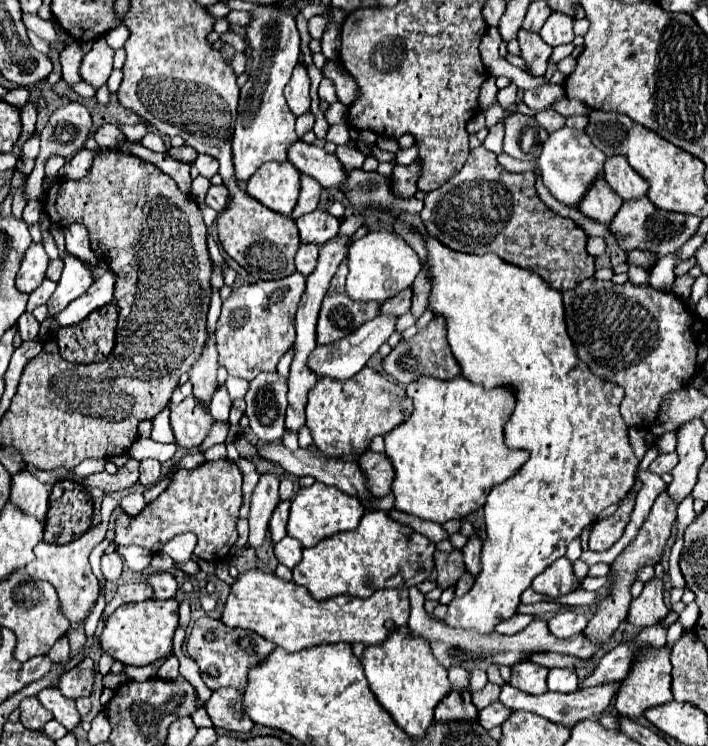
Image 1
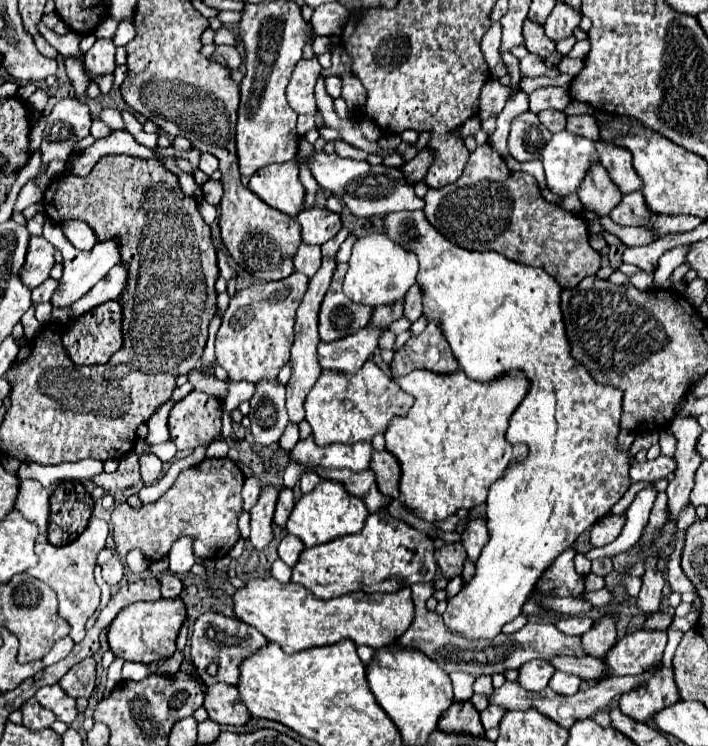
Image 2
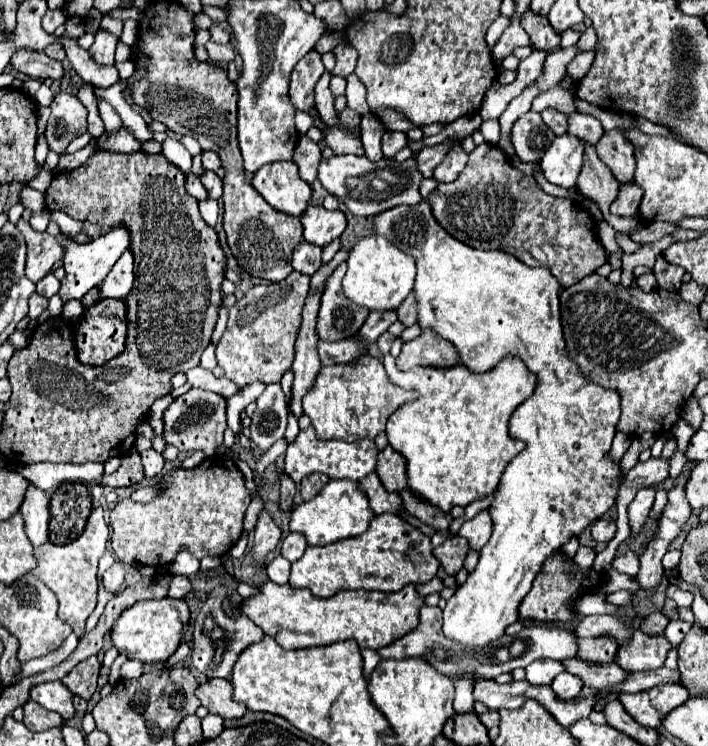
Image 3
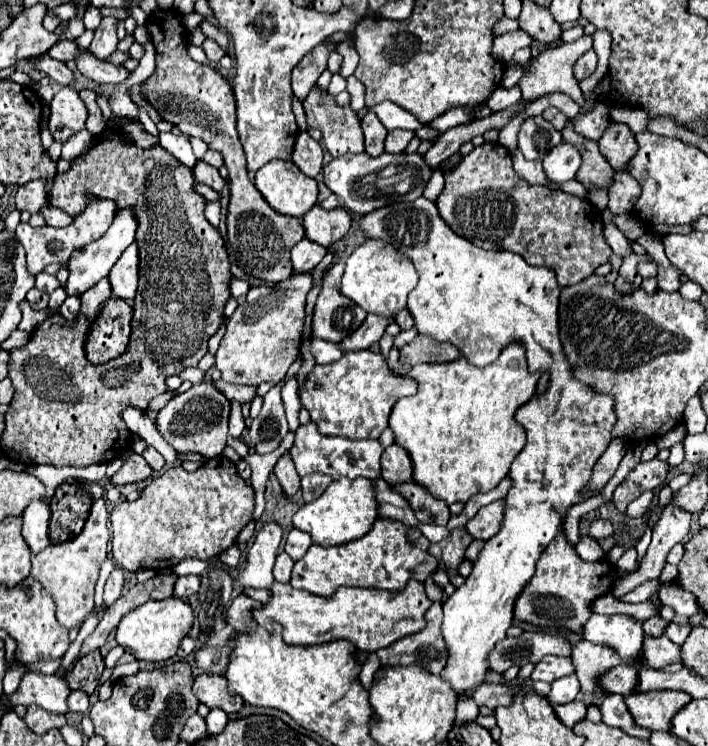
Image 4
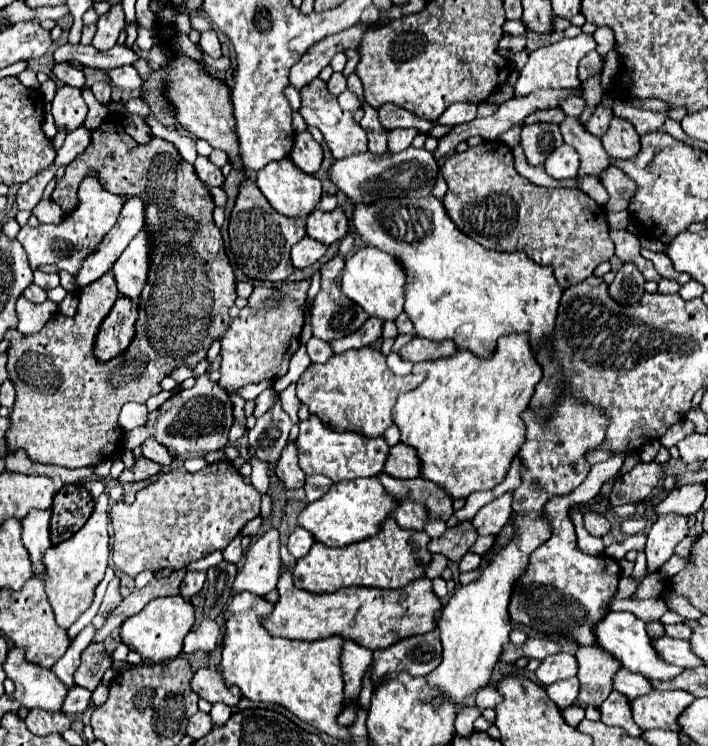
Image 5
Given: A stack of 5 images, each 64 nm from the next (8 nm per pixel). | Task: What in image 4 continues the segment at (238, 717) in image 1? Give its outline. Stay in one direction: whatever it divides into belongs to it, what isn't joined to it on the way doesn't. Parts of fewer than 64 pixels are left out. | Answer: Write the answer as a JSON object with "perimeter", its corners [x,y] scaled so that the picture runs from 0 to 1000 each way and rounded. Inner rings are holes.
{"perimeter":[[[282,903],[274,909],[274,928],[282,941],[288,941],[294,949],[314,949],[316,954],[328,957],[342,949],[339,933],[322,928],[316,906],[294,906]]]}

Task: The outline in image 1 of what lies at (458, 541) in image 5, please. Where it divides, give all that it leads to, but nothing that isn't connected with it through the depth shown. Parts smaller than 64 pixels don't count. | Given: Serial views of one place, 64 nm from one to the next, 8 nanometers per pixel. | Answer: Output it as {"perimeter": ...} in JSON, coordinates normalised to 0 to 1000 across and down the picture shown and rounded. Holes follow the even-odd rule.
{"perimeter":[[[641,735],[638,740],[621,740],[616,737],[613,743],[613,756],[619,764],[619,786],[633,788],[647,780],[647,775],[655,769],[658,759],[653,751],[653,737]]]}

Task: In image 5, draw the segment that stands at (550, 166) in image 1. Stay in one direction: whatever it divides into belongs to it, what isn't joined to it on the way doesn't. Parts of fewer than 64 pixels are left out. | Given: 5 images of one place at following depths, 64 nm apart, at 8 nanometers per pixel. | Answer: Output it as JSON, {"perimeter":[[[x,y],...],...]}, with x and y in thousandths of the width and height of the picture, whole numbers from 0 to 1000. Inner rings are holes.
{"perimeter":[[[802,193],[785,198],[785,201],[774,209],[774,214],[771,214],[771,220],[768,220],[771,233],[780,236],[780,239],[785,239],[785,241],[814,239],[816,223],[819,223],[816,204],[814,204],[808,196],[802,196]]]}

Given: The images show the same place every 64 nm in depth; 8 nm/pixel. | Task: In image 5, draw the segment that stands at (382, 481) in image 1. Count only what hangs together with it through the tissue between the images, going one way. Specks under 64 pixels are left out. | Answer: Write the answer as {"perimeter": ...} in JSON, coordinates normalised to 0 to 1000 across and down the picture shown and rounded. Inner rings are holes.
{"perimeter":[[[559,595],[551,603],[542,633],[571,643],[593,638],[593,614],[588,611],[588,601],[576,601],[573,595]]]}

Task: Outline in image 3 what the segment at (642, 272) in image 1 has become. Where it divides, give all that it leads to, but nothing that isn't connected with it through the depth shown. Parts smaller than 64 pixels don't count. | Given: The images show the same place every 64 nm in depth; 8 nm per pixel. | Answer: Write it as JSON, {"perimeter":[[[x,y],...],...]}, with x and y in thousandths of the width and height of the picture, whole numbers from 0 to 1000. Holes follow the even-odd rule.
{"perimeter":[[[910,367],[897,375],[898,382],[912,393],[921,391],[928,386],[928,377],[924,367]]]}

